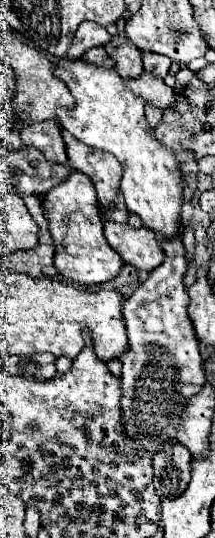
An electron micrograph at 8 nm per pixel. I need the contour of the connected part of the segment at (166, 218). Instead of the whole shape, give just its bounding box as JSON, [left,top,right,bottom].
[57,59,185,239]

